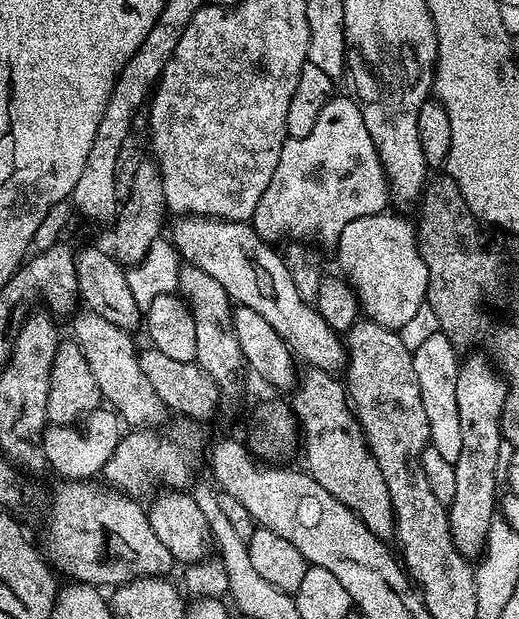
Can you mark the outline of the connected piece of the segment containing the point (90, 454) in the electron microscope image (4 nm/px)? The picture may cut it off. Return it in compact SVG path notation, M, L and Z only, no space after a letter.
M102 405L84 420L85 435L77 432L76 426L46 426L40 444L45 452L45 462L54 467L65 481L89 481L100 476L105 470L111 453L115 453L115 445L119 445L123 434L123 423L117 411Z

